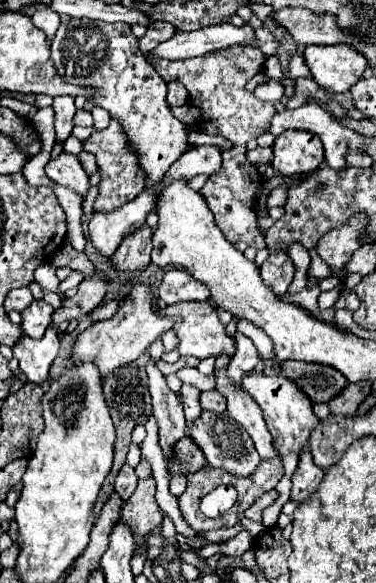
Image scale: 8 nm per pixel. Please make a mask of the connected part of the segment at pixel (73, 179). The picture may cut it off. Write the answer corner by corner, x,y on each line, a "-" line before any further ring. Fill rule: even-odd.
61,153
59,159
53,159
47,163
45,171
47,171
47,177
53,179
57,185
69,187
77,195
81,195
81,199
85,201
89,193
89,173
83,169
77,155

